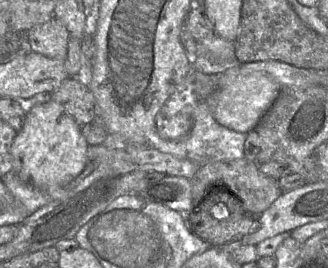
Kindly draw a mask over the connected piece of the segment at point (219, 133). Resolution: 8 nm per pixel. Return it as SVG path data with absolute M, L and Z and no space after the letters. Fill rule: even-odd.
M201 104L195 111L195 121L187 136L180 140L168 140L161 137L156 128L153 127L148 131L148 144L161 153L188 159L201 167L215 162L244 158L246 137L247 133L237 132L217 123L212 112L208 111L205 104Z

